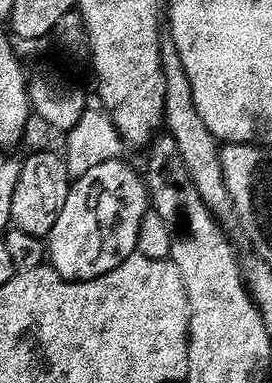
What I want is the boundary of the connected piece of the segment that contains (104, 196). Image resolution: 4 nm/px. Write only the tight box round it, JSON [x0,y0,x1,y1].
[46,158,150,282]

